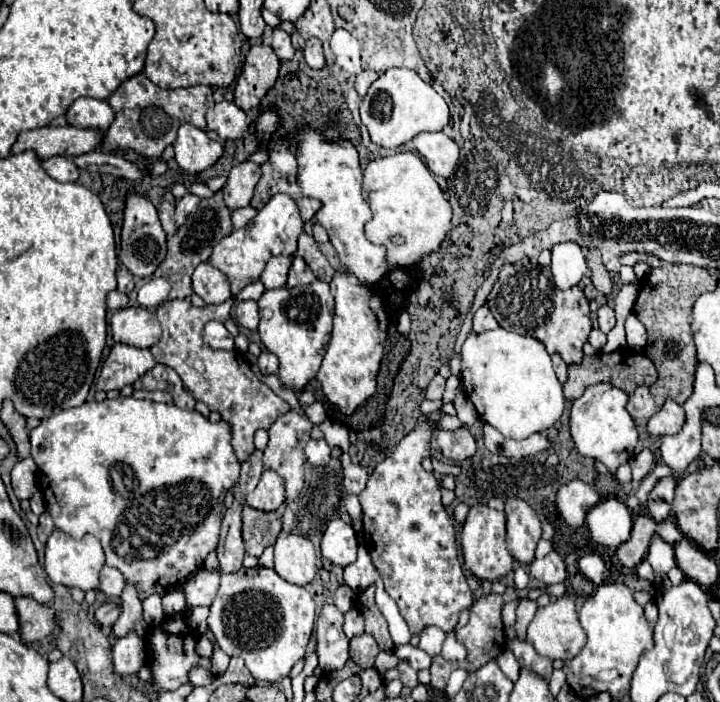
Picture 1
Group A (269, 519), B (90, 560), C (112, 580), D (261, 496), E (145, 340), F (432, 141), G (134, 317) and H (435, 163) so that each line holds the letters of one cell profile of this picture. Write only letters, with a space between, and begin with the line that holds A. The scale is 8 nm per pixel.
A
B
C
D
E G
F H

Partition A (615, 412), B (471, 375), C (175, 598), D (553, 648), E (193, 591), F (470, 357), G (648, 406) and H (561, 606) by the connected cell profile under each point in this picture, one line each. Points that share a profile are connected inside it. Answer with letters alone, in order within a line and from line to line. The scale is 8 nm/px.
A
B F
C
D H
E
G

